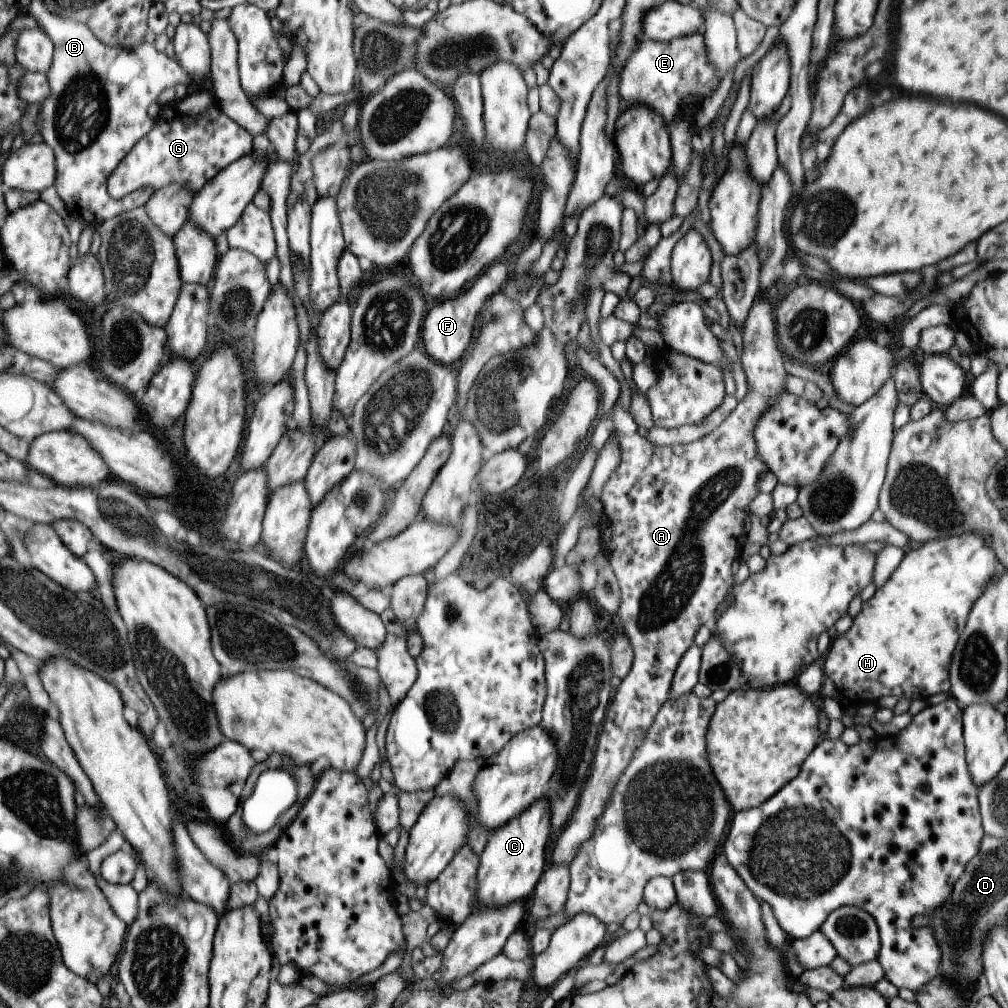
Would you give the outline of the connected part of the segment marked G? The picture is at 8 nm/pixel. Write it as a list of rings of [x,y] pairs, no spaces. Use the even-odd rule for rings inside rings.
[[[197,88],[181,100],[169,101],[160,108],[152,129],[109,174],[105,188],[114,199],[123,198],[143,186],[151,186],[156,191],[169,183],[179,183],[196,193],[228,164],[251,152],[252,136],[225,116],[209,90]]]

